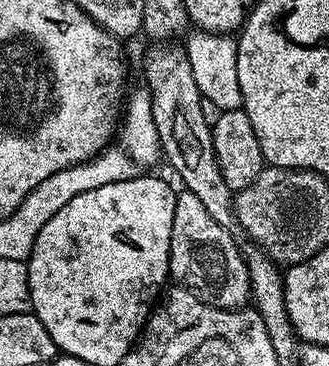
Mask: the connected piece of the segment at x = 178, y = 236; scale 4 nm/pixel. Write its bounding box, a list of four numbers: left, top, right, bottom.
[170,189,251,309]

